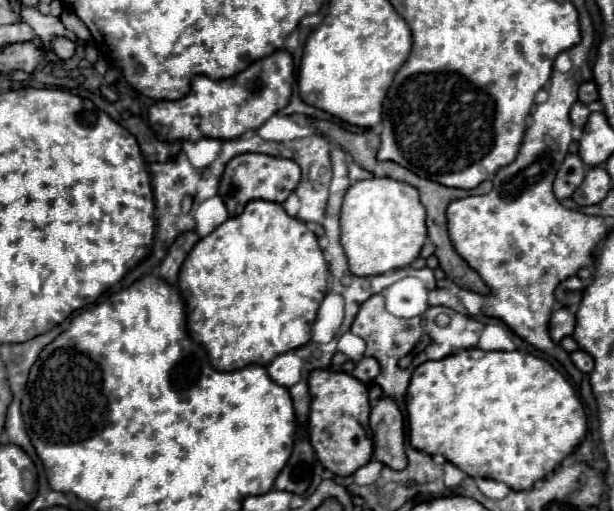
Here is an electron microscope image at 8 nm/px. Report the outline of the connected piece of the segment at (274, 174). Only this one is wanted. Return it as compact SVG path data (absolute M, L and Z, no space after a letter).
M240 154L228 162L218 194L224 198L224 204L228 206L230 216L242 214L244 206L250 200L270 200L270 202L284 202L294 188L300 182L300 166L294 160L288 158L278 158L278 156L268 156L268 154Z

